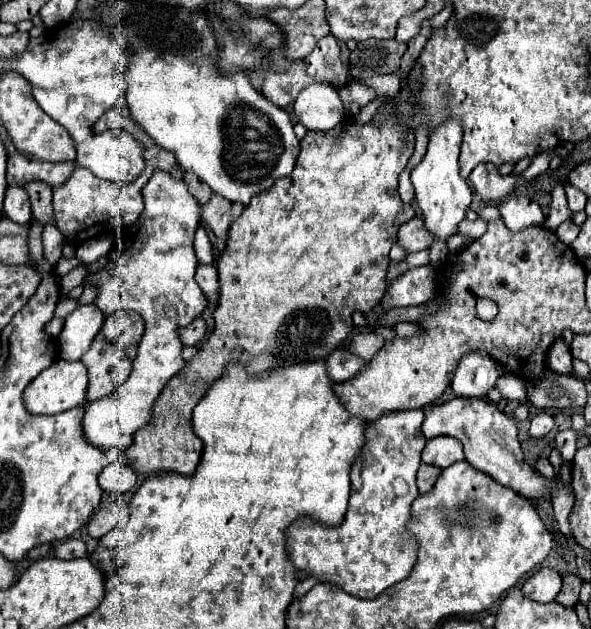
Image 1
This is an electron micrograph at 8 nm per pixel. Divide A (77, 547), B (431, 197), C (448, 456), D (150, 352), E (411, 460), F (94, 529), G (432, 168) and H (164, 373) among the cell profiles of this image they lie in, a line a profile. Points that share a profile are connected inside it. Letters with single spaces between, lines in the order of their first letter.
A
B G
C
D H
E
F

